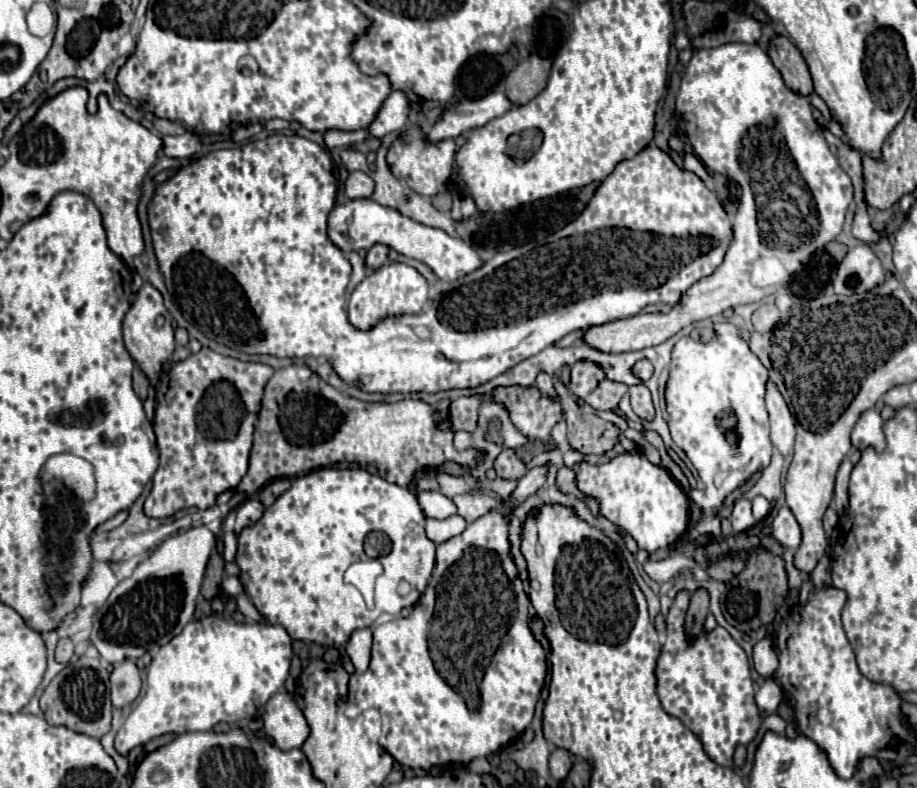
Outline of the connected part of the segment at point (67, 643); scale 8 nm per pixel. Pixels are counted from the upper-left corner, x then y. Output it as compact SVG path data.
M69 638L59 640L57 650L55 650L55 660L57 660L59 664L67 664L67 662L71 660L71 656L73 656L73 642L71 642Z

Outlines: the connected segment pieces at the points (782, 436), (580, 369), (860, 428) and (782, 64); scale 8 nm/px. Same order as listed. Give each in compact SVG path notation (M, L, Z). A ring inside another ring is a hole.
M767 382L767 410L771 420L771 442L781 452L781 456L789 456L793 452L795 442L795 420L783 400L783 396L777 392L775 384Z
M577 362L571 368L571 392L577 398L585 398L593 388L597 388L597 384L603 380L603 372L601 368L597 368L591 362Z
M867 410L861 414L859 422L853 428L851 434L851 442L857 450L865 450L867 446L875 448L875 450L883 450L885 446L885 434L883 434L883 418L877 410Z
M783 34L771 36L771 40L769 40L769 58L775 64L775 68L781 72L785 84L791 90L795 90L803 96L811 94L813 84L811 84L807 64L803 60L801 52L795 48L795 44L787 36L783 36Z

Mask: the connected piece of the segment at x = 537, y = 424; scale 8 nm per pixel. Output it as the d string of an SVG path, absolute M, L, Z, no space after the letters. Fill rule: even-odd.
M497 388L495 400L509 408L513 424L527 438L549 442L551 428L563 418L561 404L545 398L537 388Z

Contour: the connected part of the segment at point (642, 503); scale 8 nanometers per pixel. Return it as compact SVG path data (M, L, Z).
M621 454L615 460L599 466L581 464L577 470L577 486L601 502L601 514L625 528L641 550L655 552L673 546L689 524L689 498L671 478L671 474L653 466L643 454Z

